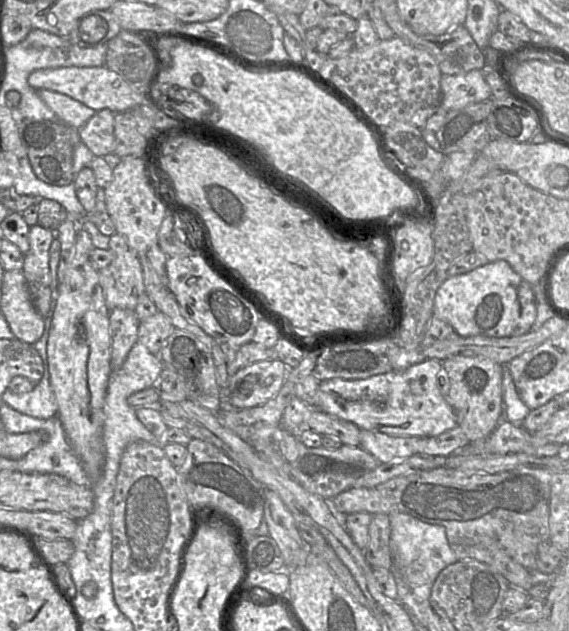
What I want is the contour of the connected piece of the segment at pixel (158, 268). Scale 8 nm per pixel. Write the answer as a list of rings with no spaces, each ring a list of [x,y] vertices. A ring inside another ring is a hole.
[[[153,244],[148,250],[137,255],[143,269],[145,294],[153,301],[158,312],[166,315],[175,328],[193,333],[212,347],[214,339],[181,314],[177,300],[167,286],[168,257],[158,244]]]

